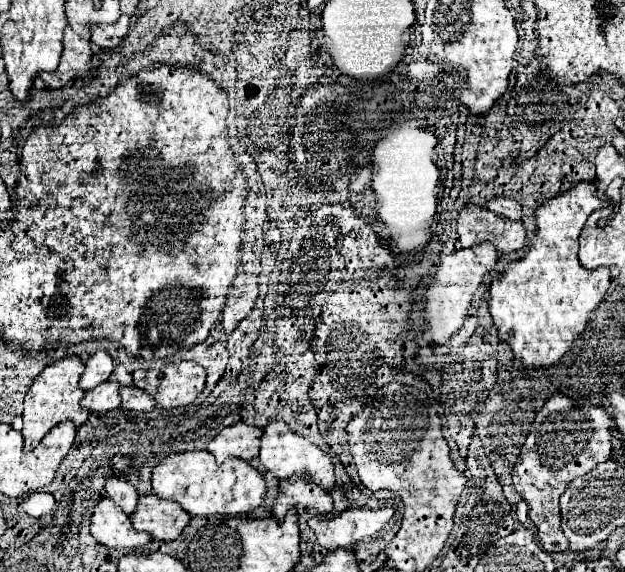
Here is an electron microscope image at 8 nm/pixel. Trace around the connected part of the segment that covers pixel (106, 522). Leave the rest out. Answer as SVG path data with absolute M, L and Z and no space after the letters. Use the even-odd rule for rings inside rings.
M107 497L103 499L91 517L91 535L109 549L143 549L151 537L137 533L131 519Z

